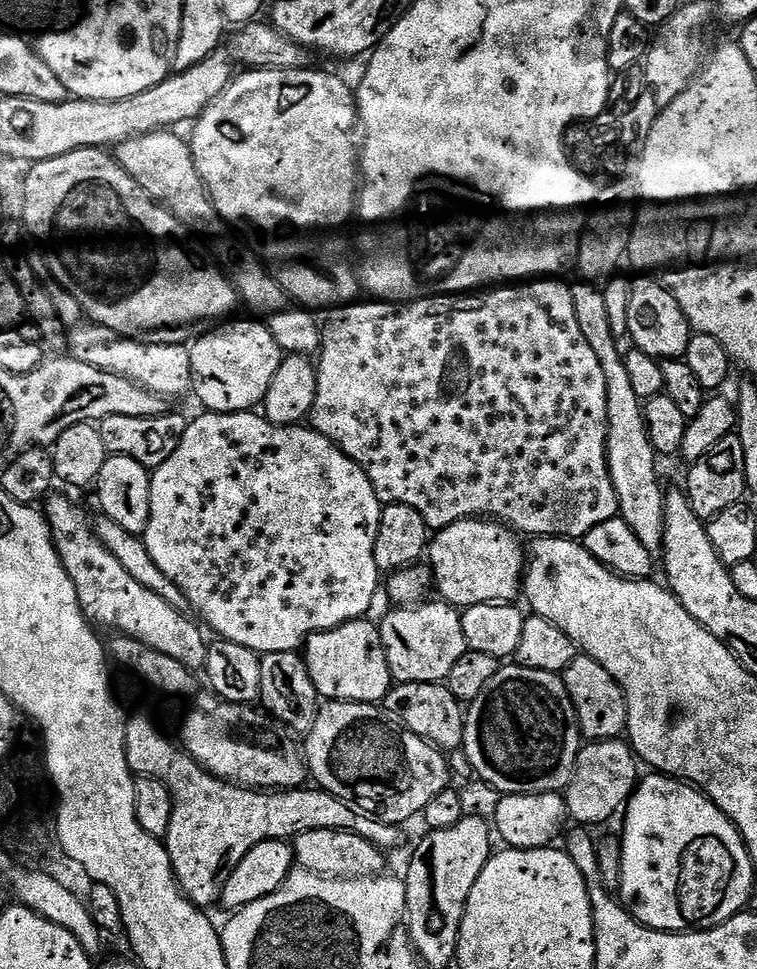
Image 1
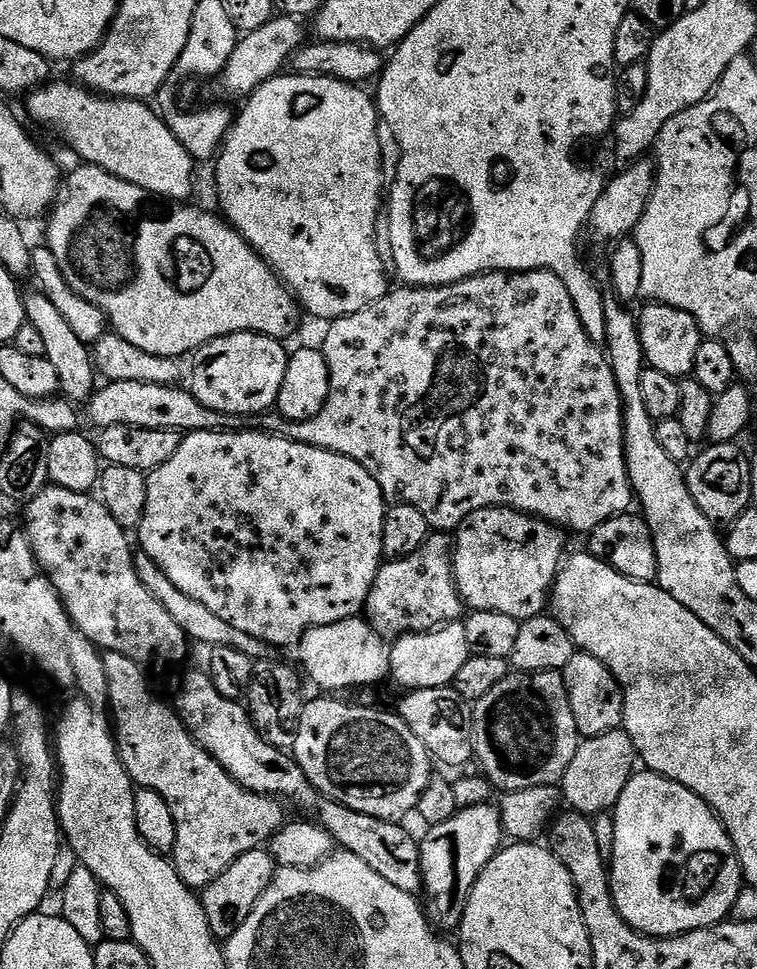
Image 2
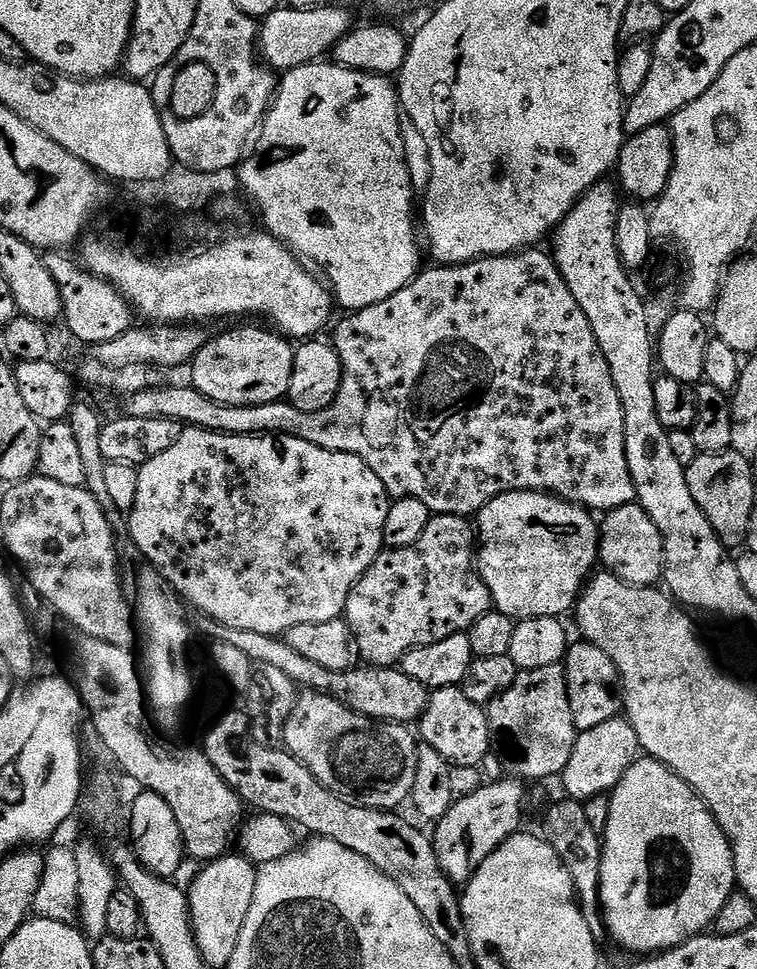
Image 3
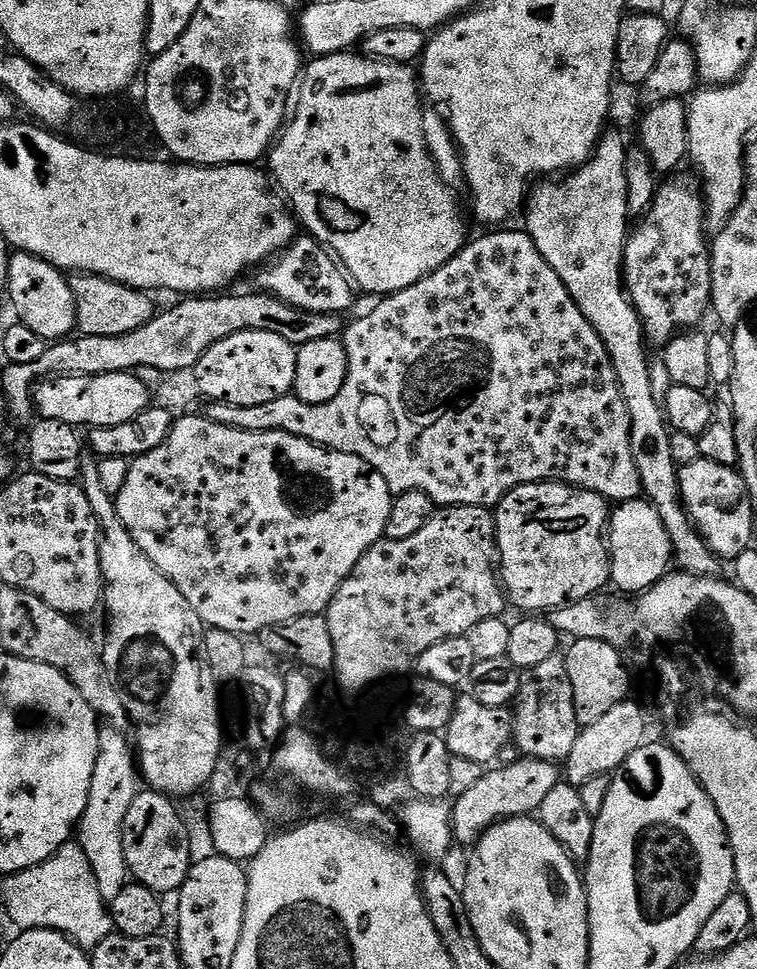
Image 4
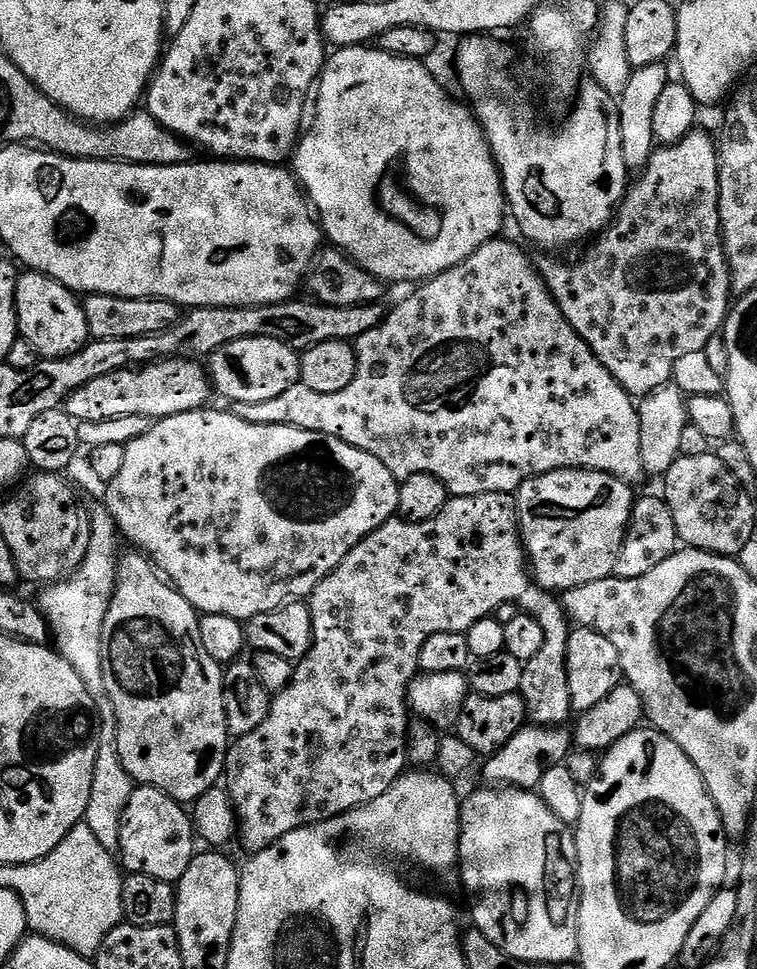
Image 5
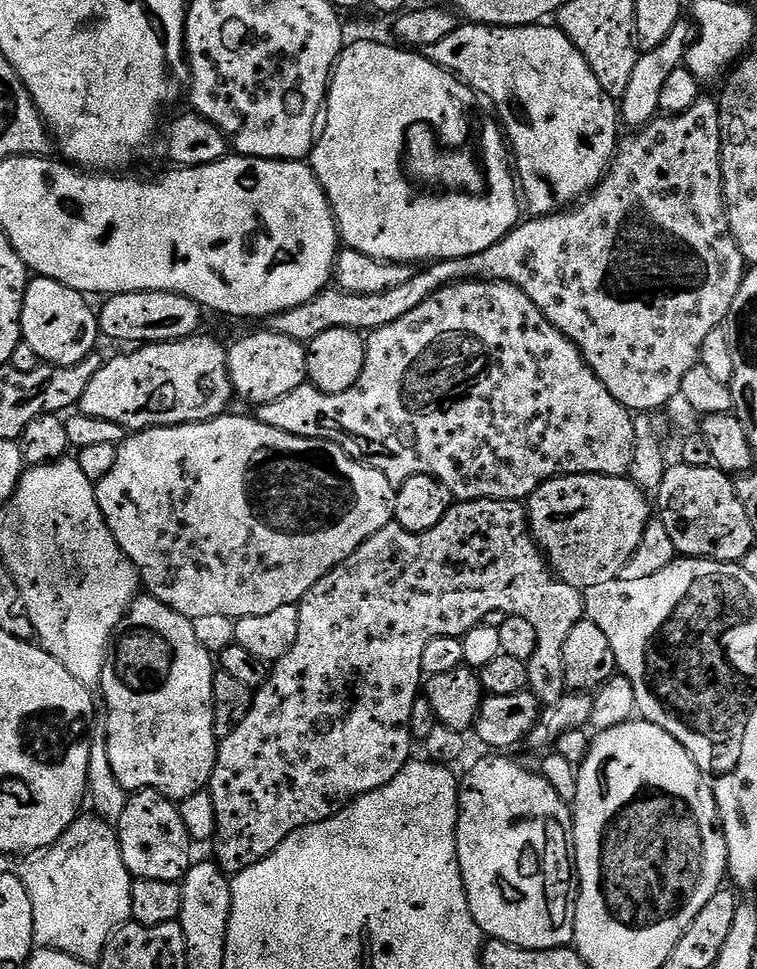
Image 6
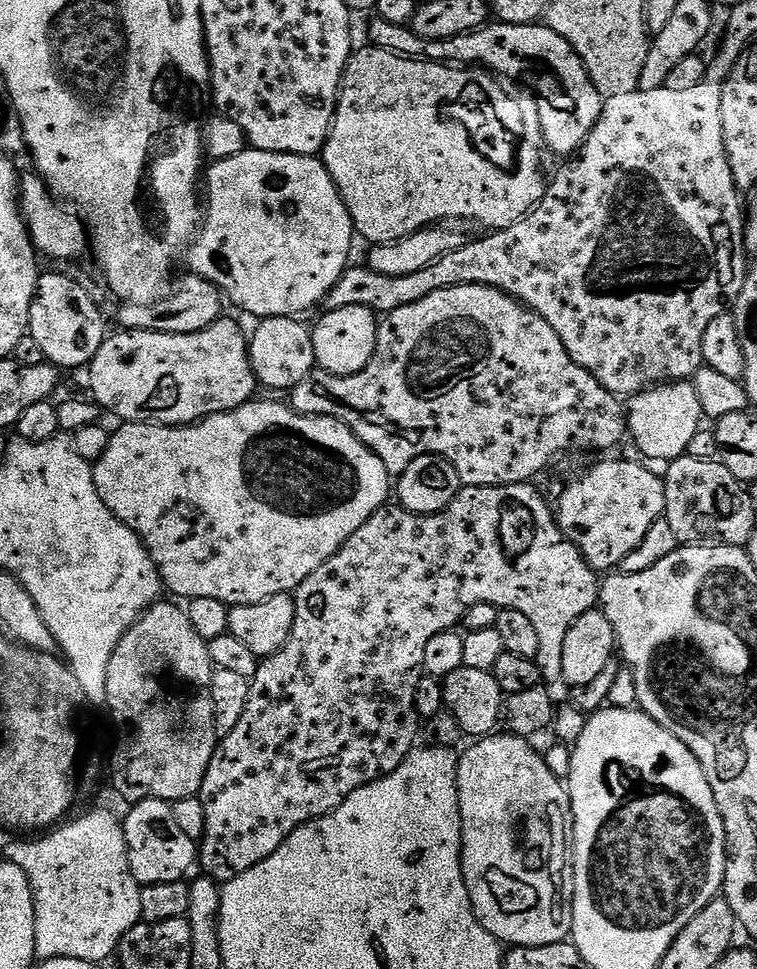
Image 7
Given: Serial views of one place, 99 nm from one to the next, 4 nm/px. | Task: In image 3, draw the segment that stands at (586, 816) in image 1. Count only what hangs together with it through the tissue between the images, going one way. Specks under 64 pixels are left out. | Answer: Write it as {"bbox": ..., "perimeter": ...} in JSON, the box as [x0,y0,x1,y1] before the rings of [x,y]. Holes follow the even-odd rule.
{"bbox":[562,718,641,802],"perimeter":[[[617,718],[610,722],[602,722],[594,726],[594,730],[586,730],[577,735],[574,742],[574,754],[570,754],[570,762],[566,762],[562,773],[564,788],[569,797],[585,802],[596,795],[611,793],[612,789],[622,782],[622,774],[630,770],[630,766],[641,755],[638,734],[634,734],[634,726],[627,718]]]}

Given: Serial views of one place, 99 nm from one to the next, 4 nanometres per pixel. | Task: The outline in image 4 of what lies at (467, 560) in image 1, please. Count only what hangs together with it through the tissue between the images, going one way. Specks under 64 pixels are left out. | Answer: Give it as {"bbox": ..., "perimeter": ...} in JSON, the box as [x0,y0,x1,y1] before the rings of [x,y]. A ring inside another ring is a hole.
{"bbox":[495,480,612,614],"perimeter":[[[543,480],[537,484],[523,484],[510,490],[500,503],[495,505],[496,518],[496,554],[498,557],[498,575],[500,583],[506,593],[509,605],[521,608],[524,614],[544,614],[553,608],[562,608],[566,604],[573,604],[579,600],[588,600],[591,596],[603,593],[604,587],[609,587],[612,579],[612,561],[608,559],[608,545],[606,543],[606,529],[610,519],[610,504],[604,497],[579,486],[561,484],[558,480]]]}

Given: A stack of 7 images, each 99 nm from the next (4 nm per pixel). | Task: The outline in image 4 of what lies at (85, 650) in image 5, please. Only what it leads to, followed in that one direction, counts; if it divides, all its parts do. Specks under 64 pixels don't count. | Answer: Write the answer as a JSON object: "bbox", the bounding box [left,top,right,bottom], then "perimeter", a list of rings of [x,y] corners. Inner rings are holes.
{"bbox":[78,724,138,902],"perimeter":[[[110,724],[100,729],[98,759],[91,779],[90,798],[78,825],[78,843],[94,870],[99,893],[106,902],[116,898],[130,878],[125,864],[125,851],[122,849],[122,830],[126,813],[138,791],[138,768],[135,757],[126,754],[126,740],[122,732],[121,727]]]}

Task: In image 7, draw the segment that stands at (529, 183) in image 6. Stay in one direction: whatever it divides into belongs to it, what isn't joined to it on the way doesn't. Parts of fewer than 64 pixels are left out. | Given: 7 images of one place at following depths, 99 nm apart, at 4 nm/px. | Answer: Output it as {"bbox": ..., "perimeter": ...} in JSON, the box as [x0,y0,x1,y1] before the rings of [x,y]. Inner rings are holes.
{"bbox":[438,22,605,158],"perimeter":[[[485,22],[468,32],[439,41],[438,48],[448,56],[457,56],[460,59],[457,61],[479,62],[497,73],[528,72],[529,78],[536,83],[537,94],[544,99],[538,127],[547,151],[549,148],[557,152],[560,158],[579,152],[602,114],[605,97],[596,88],[571,41],[555,32],[547,22],[492,23]]]}

